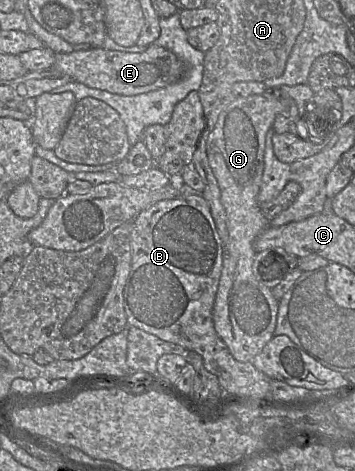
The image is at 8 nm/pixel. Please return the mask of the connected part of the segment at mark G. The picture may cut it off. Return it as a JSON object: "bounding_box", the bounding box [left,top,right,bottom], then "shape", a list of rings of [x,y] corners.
{"bounding_box":[207,91,284,362],"shape":[[[268,91],[260,95],[236,97],[220,113],[207,139],[209,165],[220,188],[228,225],[228,240],[223,247],[223,266],[213,307],[213,323],[231,355],[240,362],[252,362],[275,336],[279,302],[274,298],[272,289],[259,282],[252,267],[256,256],[253,242],[270,225],[258,202],[266,134],[273,127],[276,116],[284,110],[282,102]]]}

